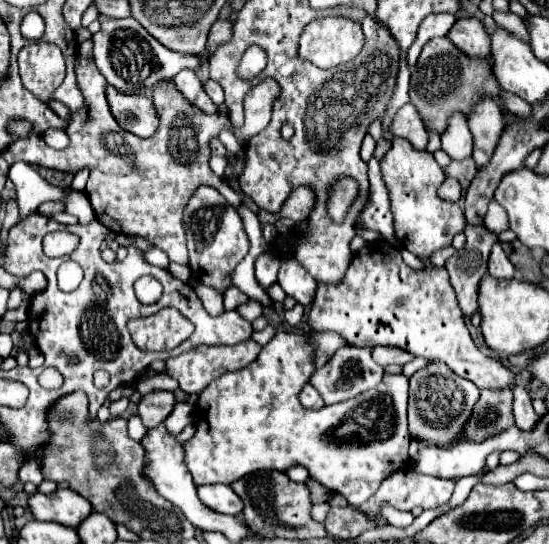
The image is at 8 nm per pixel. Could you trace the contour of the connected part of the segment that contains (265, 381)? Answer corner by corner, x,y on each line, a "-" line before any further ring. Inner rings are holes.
277,332
251,366
223,374
199,394
197,410
201,416
197,432
183,444
187,468
197,486
229,486
257,470
285,472
293,464
303,464
317,482
331,492
343,494
349,504
359,506
377,492
379,484
391,472
409,466
409,378
384,373
381,384
371,392
321,410
305,410
299,402
299,392
317,370
311,334
313,332
-
379,394
387,394
395,408
395,432
387,440
379,440
379,444
339,444
339,440
331,440
331,428
335,428
345,414
371,398
379,398

